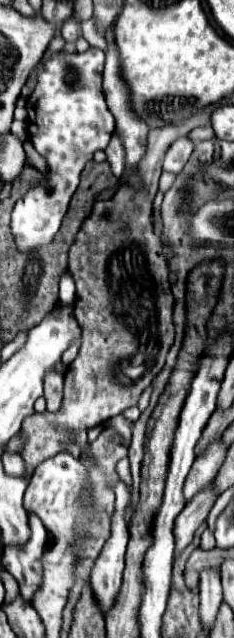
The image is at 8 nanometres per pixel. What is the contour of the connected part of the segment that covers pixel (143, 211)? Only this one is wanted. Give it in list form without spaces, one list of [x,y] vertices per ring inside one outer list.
[[[206,106],[196,118],[180,122],[180,126],[150,130],[148,152],[138,170],[138,176],[146,184],[146,192],[122,194],[120,186],[110,200],[94,204],[84,226],[78,230],[70,248],[68,270],[76,280],[74,316],[82,328],[82,346],[64,374],[64,402],[60,412],[34,414],[22,424],[24,450],[20,450],[20,456],[28,466],[24,480],[32,478],[34,468],[42,460],[64,450],[62,442],[66,440],[66,434],[52,428],[54,424],[78,430],[74,440],[82,446],[82,454],[86,454],[86,432],[122,414],[126,408],[136,406],[140,394],[162,370],[166,354],[174,342],[174,298],[170,292],[170,270],[162,240],[154,236],[152,228],[152,200],[158,190],[162,160],[168,146],[180,136],[188,136],[190,130],[210,124],[210,114],[216,108],[218,106]]]

